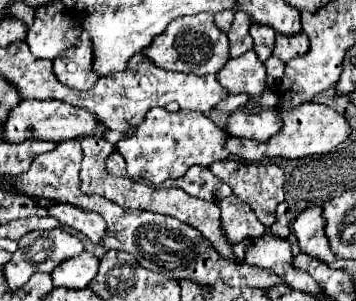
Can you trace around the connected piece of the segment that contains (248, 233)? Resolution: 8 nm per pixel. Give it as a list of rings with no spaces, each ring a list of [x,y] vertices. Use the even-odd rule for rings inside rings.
[[[230,195],[228,199],[220,201],[220,209],[222,227],[230,243],[240,243],[248,237],[262,237],[266,233],[266,227],[256,219],[252,207],[244,203],[240,197]]]

